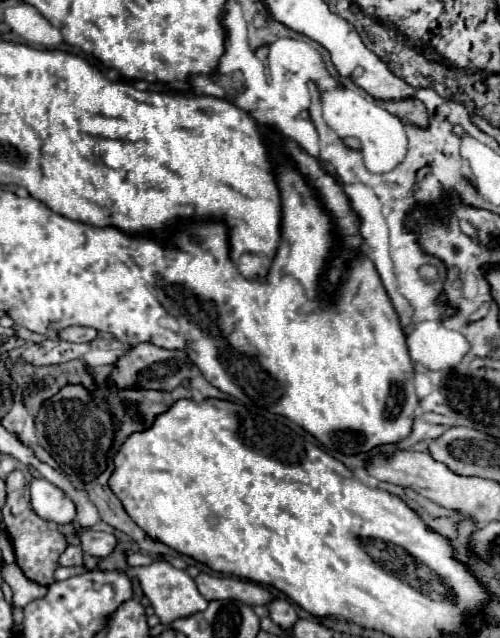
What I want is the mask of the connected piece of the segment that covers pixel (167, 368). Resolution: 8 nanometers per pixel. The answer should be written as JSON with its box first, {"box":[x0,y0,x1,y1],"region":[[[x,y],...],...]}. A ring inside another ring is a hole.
{"box":[111,344,191,392],"region":[[[137,344],[131,350],[127,350],[119,360],[113,364],[111,384],[117,388],[151,388],[161,392],[171,392],[177,386],[181,386],[191,372],[191,360],[183,350],[165,350],[157,348],[153,344]]]}

